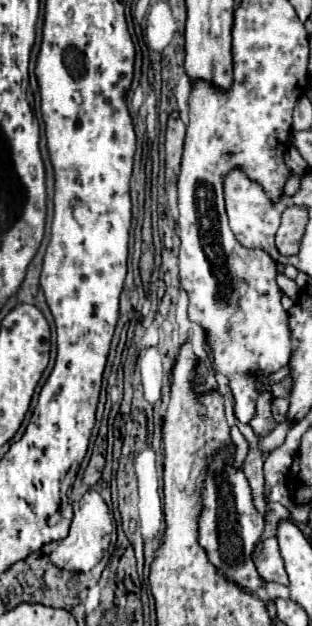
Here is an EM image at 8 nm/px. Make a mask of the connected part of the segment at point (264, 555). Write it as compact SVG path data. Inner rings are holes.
M276 538L262 542L262 552L260 552L260 556L254 556L254 562L256 562L260 576L268 578L268 582L288 584L288 574L284 570L284 562L280 558Z

